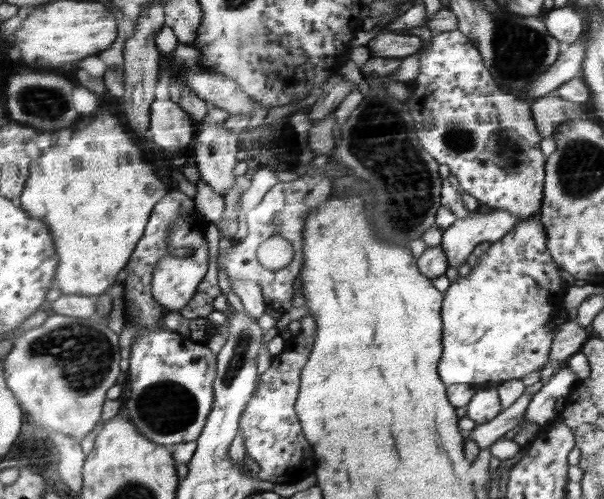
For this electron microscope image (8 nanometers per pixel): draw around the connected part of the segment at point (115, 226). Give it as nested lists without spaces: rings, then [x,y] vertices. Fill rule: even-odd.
[[[103,110],[97,118],[93,118],[91,124],[85,124],[85,122],[79,124],[79,130],[77,130],[75,136],[73,136],[73,144],[69,144],[69,146],[53,146],[51,150],[47,150],[45,154],[41,155],[41,159],[35,161],[31,166],[32,175],[22,194],[22,203],[23,208],[28,212],[29,216],[44,219],[50,226],[51,232],[55,237],[58,255],[61,258],[56,274],[55,289],[64,290],[65,295],[86,294],[87,296],[103,296],[112,288],[113,284],[117,282],[120,275],[124,274],[127,270],[131,259],[134,257],[135,251],[138,249],[138,244],[146,235],[146,230],[150,224],[155,207],[172,191],[167,185],[167,179],[157,174],[157,168],[145,160],[145,150],[143,150],[141,144],[135,140],[135,136],[129,134],[127,128],[121,124],[121,120],[119,120],[115,114],[107,112],[107,110]]]

